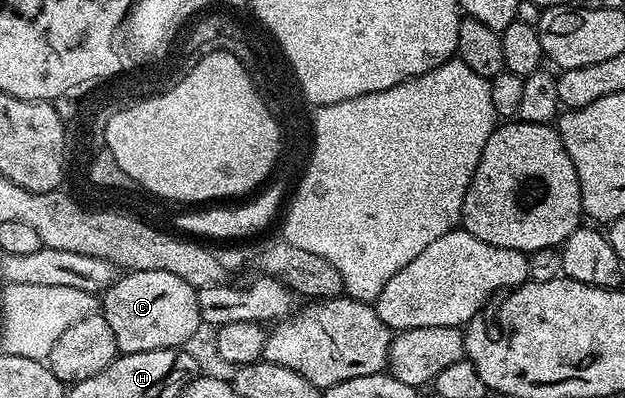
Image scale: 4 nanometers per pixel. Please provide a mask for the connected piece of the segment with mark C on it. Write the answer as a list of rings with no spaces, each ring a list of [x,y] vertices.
[[[125,271],[118,276],[117,280],[104,290],[103,293],[103,316],[107,319],[107,323],[111,323],[111,331],[115,331],[115,343],[121,353],[138,353],[139,351],[155,351],[156,349],[176,349],[184,346],[185,341],[189,341],[197,333],[197,328],[202,328],[203,322],[199,315],[199,303],[197,302],[197,290],[192,285],[188,285],[183,279],[179,279],[179,275],[171,275],[171,271]]]

